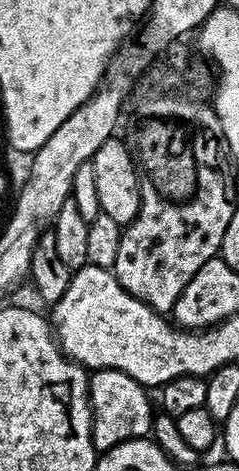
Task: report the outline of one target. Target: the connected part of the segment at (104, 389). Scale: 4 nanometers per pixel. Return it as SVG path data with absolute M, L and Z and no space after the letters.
M118 369L89 374L88 403L92 407L92 440L97 453L114 449L114 445L122 445L122 441L145 438L151 432L154 408L148 395L141 383Z

